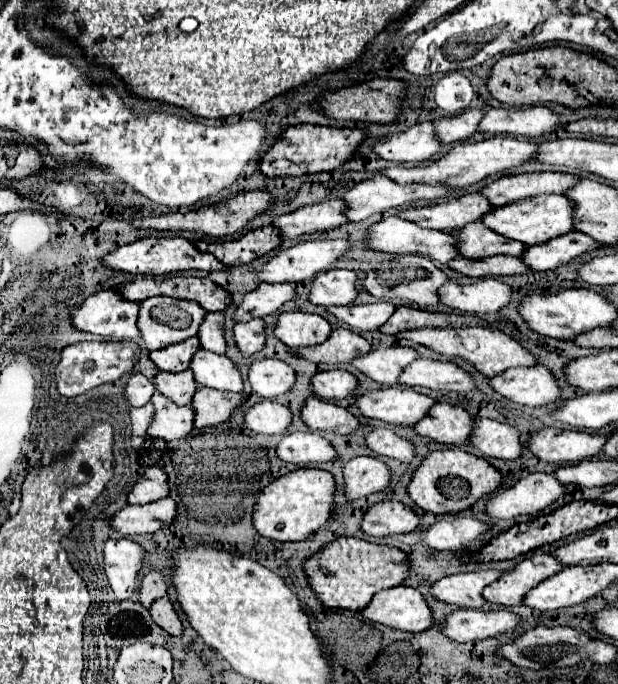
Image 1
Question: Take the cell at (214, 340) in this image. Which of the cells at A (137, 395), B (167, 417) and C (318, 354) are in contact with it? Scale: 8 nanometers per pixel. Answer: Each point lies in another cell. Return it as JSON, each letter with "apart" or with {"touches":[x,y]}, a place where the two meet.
{"A":"apart","B":"apart","C":"apart"}

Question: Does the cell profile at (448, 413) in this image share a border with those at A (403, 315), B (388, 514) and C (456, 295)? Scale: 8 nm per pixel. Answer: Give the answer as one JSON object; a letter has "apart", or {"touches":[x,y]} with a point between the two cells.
{"A":"apart","B":"apart","C":"apart"}

